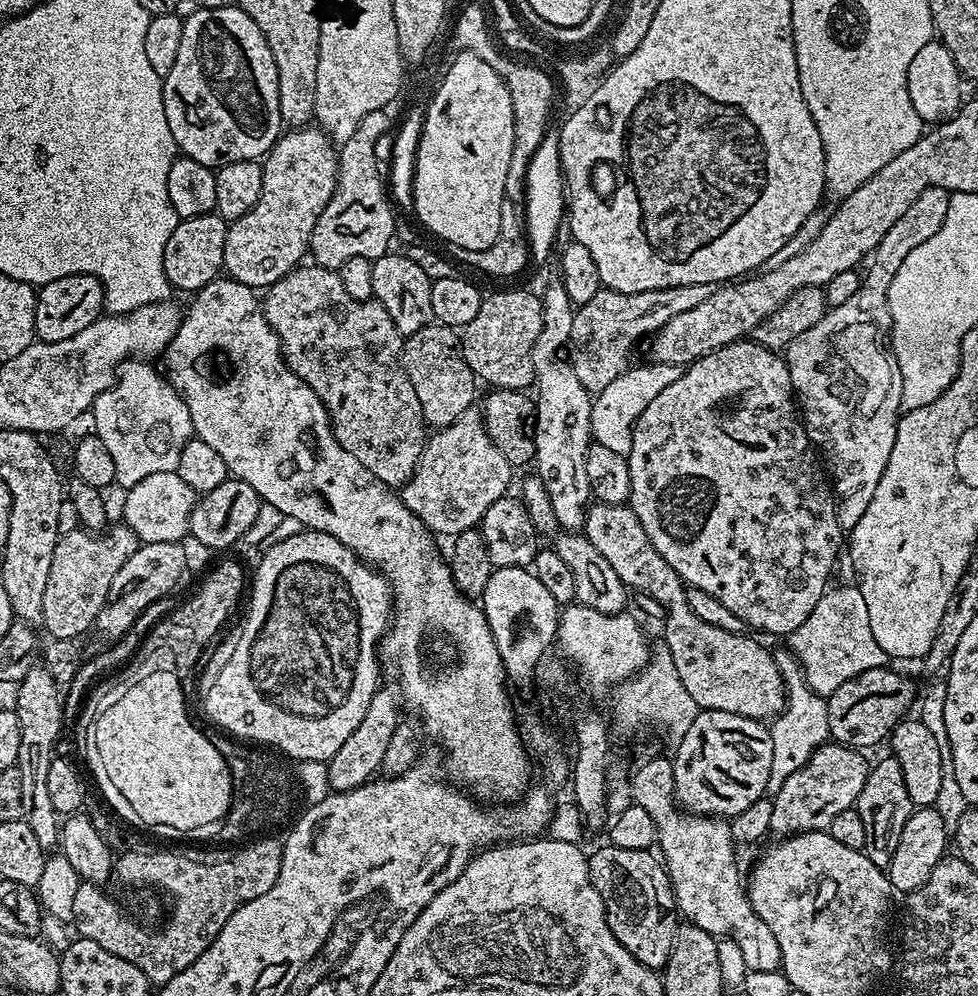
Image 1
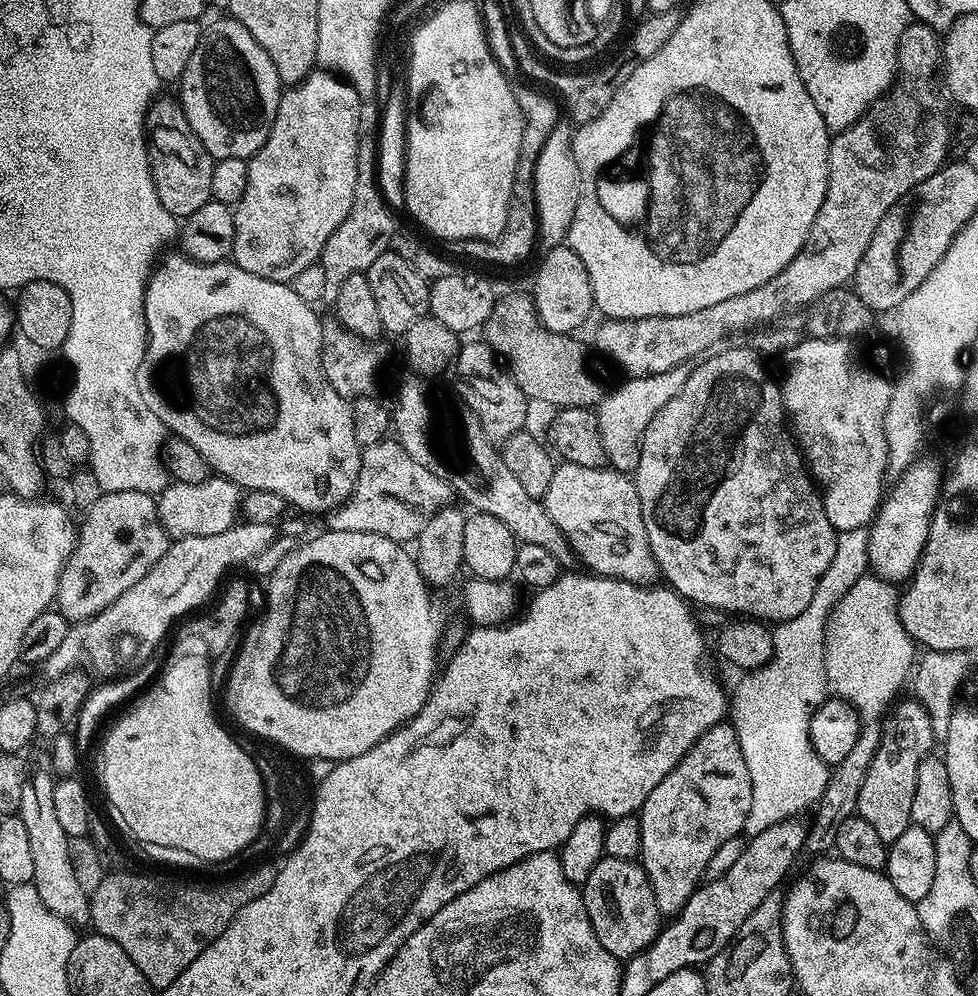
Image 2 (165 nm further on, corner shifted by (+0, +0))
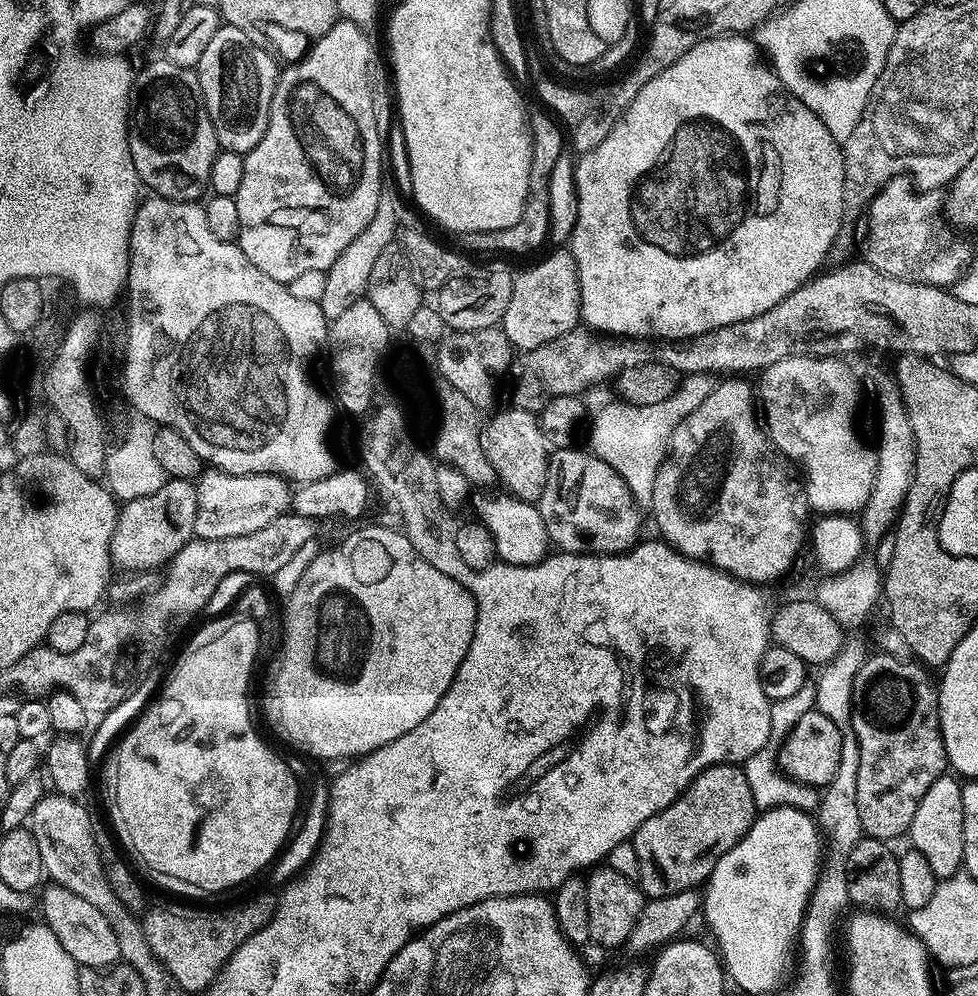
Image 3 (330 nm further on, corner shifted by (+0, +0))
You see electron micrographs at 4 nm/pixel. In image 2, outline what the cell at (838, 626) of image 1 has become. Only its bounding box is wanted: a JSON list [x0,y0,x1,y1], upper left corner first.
[824,573,916,745]

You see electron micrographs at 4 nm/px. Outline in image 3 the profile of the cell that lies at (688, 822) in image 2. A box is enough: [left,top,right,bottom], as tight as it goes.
[632,764,758,897]

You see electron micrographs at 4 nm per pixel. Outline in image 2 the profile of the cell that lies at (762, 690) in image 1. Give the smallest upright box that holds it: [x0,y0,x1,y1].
[542,463,658,585]

